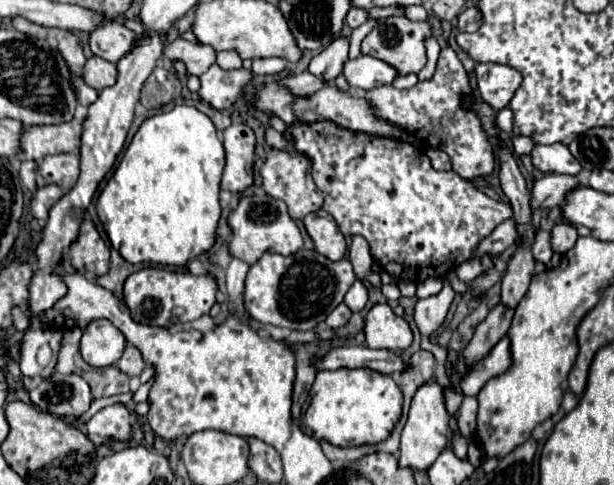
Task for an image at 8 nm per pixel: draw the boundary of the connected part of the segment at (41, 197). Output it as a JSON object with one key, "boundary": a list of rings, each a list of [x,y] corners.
{"boundary":[[[49,184],[49,186],[43,186],[35,192],[33,200],[31,200],[31,214],[37,218],[37,220],[47,220],[47,214],[51,210],[51,206],[63,196],[61,188],[57,188],[57,184]]]}

